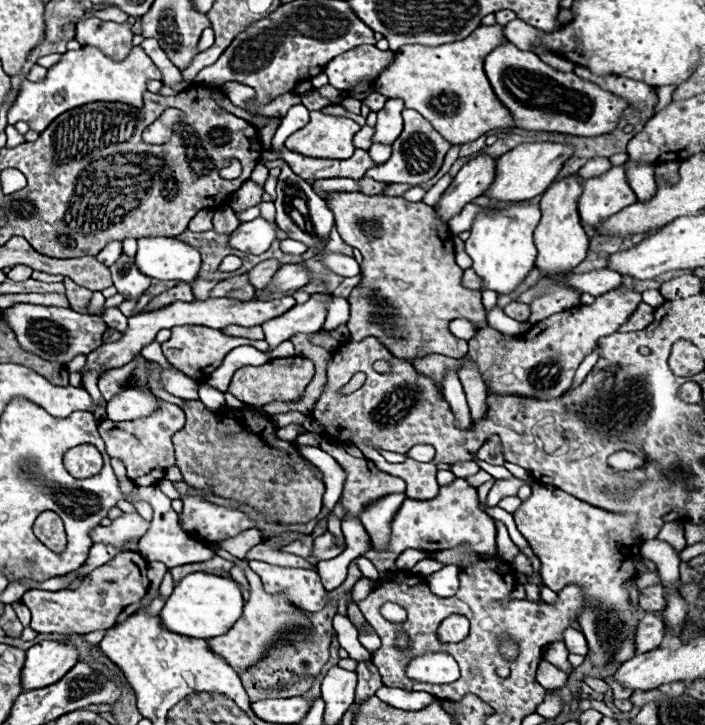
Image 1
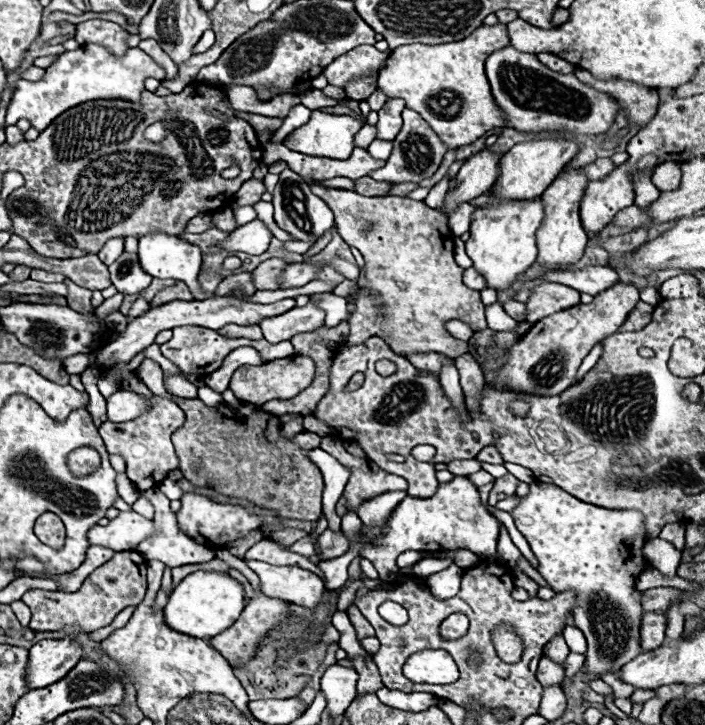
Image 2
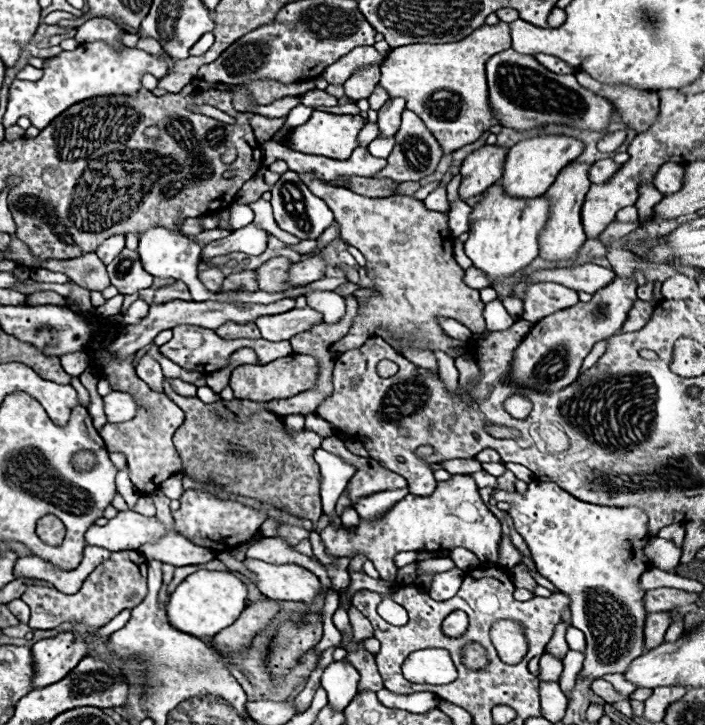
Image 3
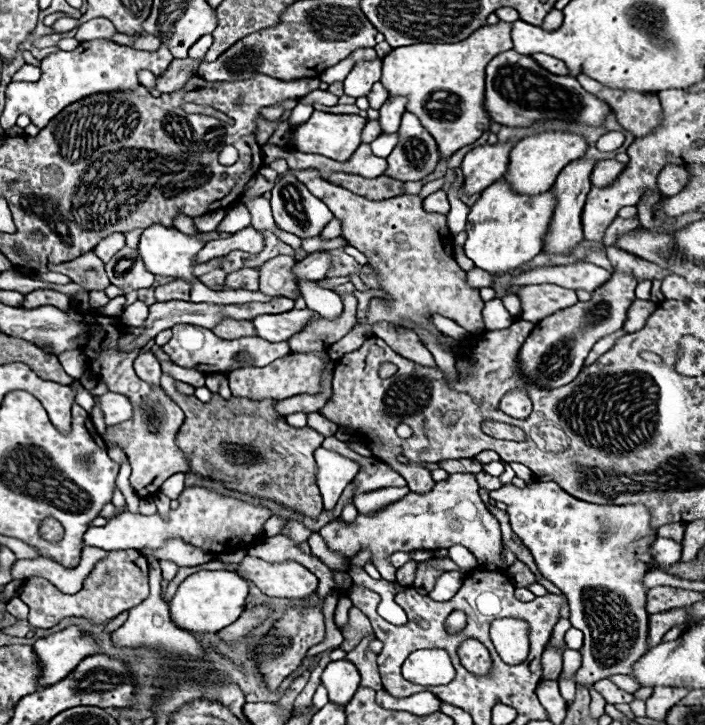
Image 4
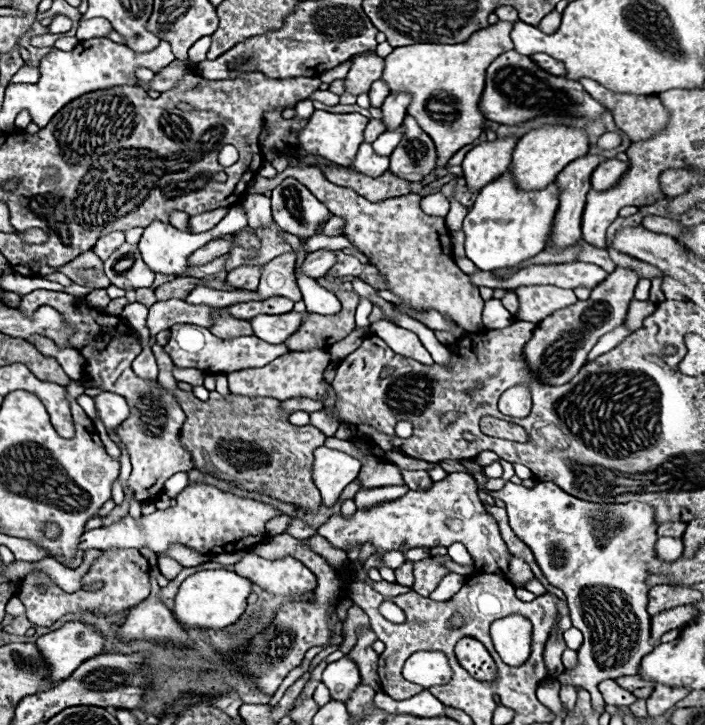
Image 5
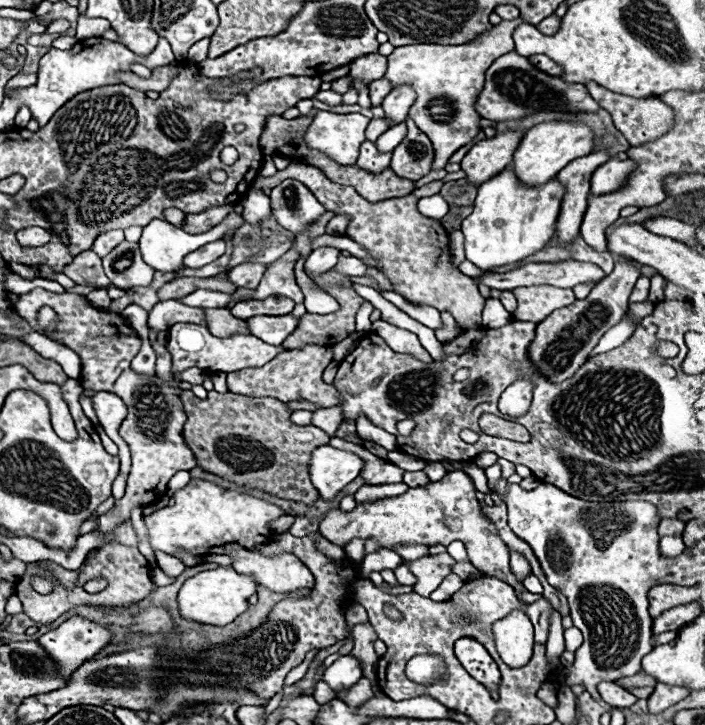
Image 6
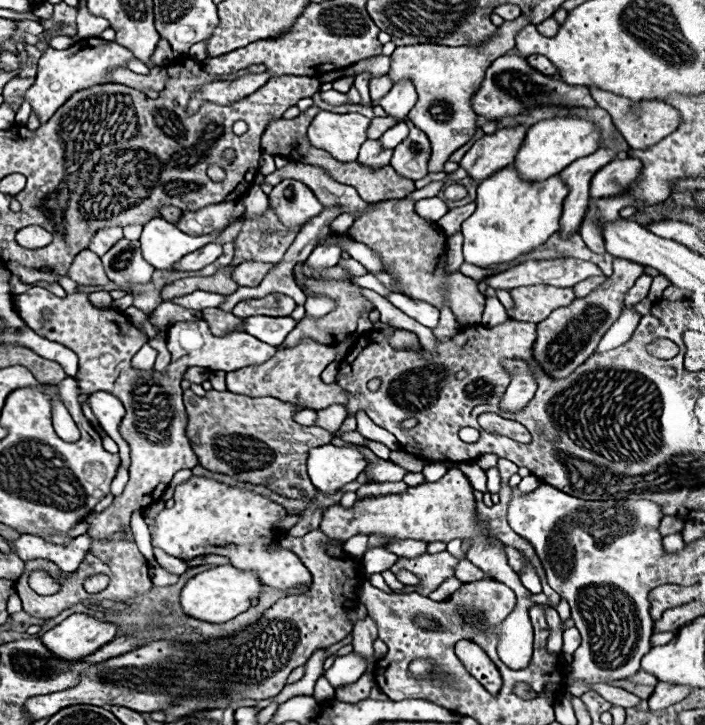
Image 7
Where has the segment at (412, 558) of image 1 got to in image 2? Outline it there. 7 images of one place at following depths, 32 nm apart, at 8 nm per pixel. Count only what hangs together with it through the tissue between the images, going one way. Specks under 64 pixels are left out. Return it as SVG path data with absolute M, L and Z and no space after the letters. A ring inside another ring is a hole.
M406 550L406 552L402 552L402 554L398 556L396 564L398 564L398 568L404 568L404 566L412 568L418 560L422 560L422 552L416 552L416 550Z

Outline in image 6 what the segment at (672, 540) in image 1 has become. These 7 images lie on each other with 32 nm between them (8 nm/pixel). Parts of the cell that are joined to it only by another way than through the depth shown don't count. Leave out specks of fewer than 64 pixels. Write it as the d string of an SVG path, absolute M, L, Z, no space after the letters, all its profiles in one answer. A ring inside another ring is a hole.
M662 520L658 524L658 534L660 536L680 536L684 532L684 522L682 520Z

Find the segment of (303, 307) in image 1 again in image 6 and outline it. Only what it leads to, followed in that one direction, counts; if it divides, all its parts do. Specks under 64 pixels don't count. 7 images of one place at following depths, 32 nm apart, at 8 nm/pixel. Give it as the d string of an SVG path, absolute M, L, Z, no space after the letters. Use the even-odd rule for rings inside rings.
M286 314L280 318L272 318L272 316L256 316L256 318L248 318L248 328L250 334L272 344L278 346L282 344L298 326L300 318Z

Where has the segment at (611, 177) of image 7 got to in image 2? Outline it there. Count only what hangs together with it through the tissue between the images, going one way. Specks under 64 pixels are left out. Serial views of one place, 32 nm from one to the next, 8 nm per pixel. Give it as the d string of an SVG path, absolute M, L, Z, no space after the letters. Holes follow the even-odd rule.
M596 158L594 162L584 166L584 174L588 180L598 180L598 178L604 178L612 168L614 164L610 158Z

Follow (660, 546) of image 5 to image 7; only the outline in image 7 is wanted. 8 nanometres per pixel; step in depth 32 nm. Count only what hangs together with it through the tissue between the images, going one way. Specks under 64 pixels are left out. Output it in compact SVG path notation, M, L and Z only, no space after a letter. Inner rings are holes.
M670 534L670 536L664 536L662 538L662 546L664 546L664 550L668 552L668 554L676 554L676 552L680 552L682 548L684 548L684 542L682 542L682 536L680 534Z

